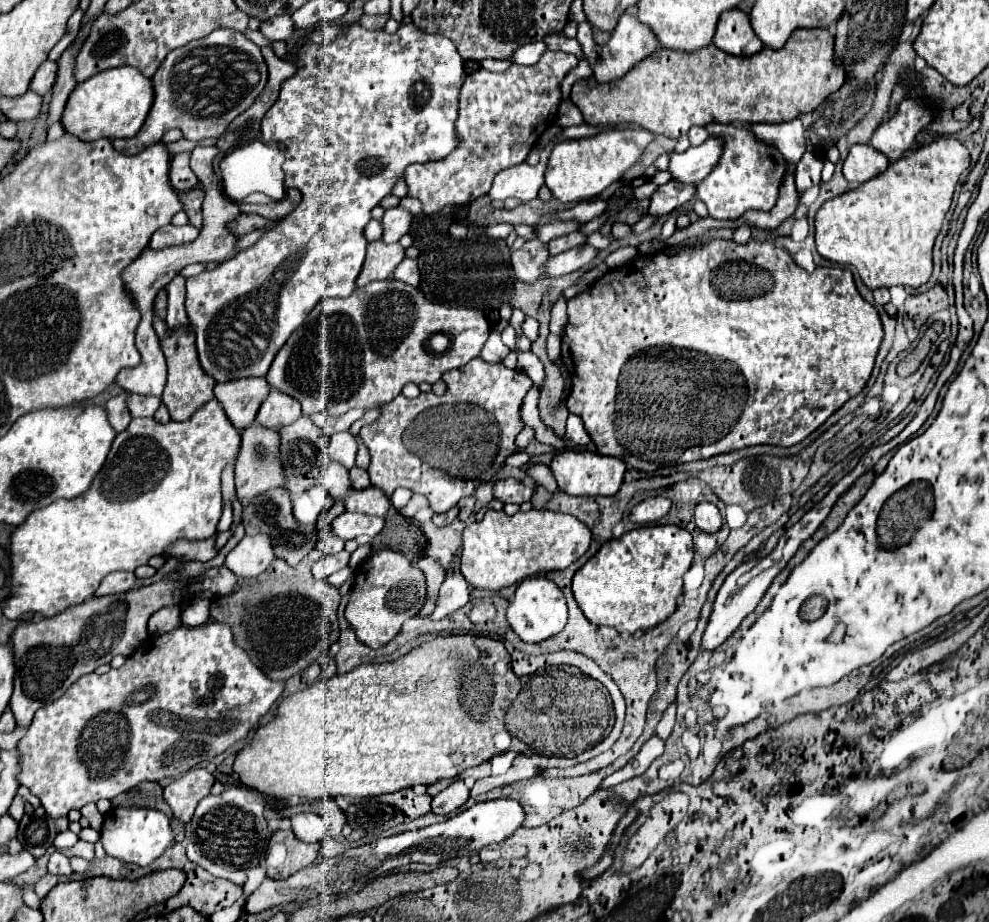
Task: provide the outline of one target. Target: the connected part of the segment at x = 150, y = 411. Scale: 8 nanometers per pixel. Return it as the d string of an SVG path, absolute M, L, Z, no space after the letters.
M131 395L129 411L133 417L153 417L159 409L161 399L153 395Z

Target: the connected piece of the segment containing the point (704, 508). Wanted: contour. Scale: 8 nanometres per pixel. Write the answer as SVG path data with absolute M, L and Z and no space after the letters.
M701 503L695 507L695 523L705 533L717 533L721 529L723 517L715 505Z

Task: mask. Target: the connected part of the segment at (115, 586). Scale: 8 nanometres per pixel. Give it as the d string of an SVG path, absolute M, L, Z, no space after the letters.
M117 571L117 573L109 573L101 585L97 587L95 595L115 595L115 593L123 593L135 587L135 575L127 573L127 571Z

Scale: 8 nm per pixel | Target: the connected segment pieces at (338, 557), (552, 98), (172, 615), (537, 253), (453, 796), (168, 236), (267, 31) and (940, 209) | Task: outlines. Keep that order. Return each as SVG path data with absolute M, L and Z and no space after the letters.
M341 551L335 555L325 555L313 565L313 577L317 579L329 579L335 571L343 569L349 563L349 553Z
M547 51L531 67L511 65L505 73L485 69L469 73L461 87L459 119L455 121L459 147L439 161L409 165L405 169L409 195L421 199L425 213L435 213L447 205L465 205L485 195L495 175L501 169L523 163L539 135L555 121L561 103L559 83L577 63L579 59L573 55Z
M165 607L159 609L149 619L149 633L151 635L165 635L177 627L181 627L181 607Z
M531 239L519 251L511 253L511 267L519 281L535 283L545 277L545 263L549 257L549 245L539 239Z
M459 779L451 783L445 791L441 791L437 797L433 797L431 811L435 815L449 815L455 809L459 809L467 799L469 799L469 787Z
M167 225L153 233L149 247L163 249L163 247L173 247L173 245L187 245L187 243L193 243L197 237L199 237L199 229L193 225L183 225L183 227Z
M277 15L269 21L263 21L259 31L271 41L287 41L293 35L293 29L295 29L295 25L289 15Z
M941 137L931 145L903 155L899 161L891 163L889 169L881 173L881 177L875 177L875 181L861 183L855 189L825 201L815 215L815 245L819 255L841 265L853 265L869 289L893 285L921 287L931 277L933 245L951 207L955 185L969 165L969 149L953 137Z

